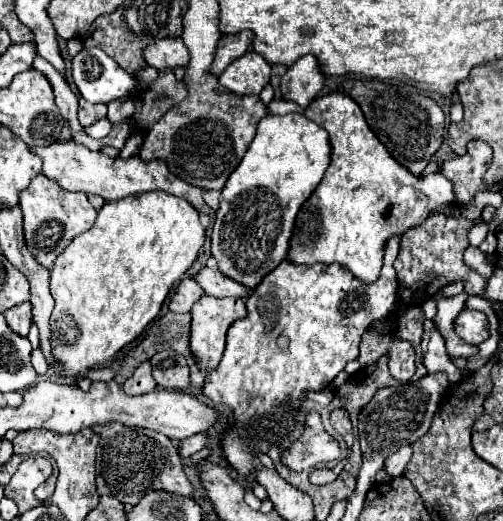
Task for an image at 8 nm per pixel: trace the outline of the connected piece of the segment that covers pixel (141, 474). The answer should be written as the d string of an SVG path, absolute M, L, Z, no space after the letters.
M104 423L92 429L102 435L96 453L96 485L100 495L112 495L124 505L138 503L150 491L170 491L184 497L192 495L194 489L182 469L182 459L166 435L150 429L126 427L122 423Z

